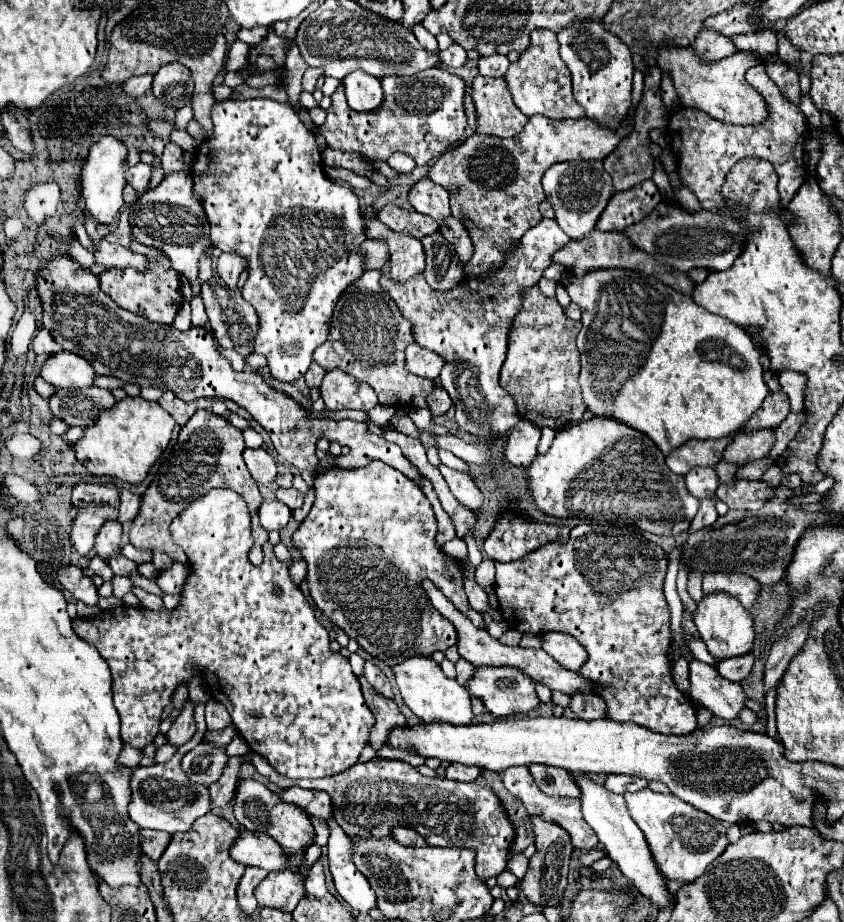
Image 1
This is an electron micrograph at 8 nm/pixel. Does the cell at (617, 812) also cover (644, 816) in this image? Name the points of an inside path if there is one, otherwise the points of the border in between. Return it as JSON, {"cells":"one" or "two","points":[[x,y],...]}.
{"cells":"two","points":[[624,795],[629,814],[645,835],[650,855],[653,856],[658,871],[661,871],[661,874],[666,879]]}

